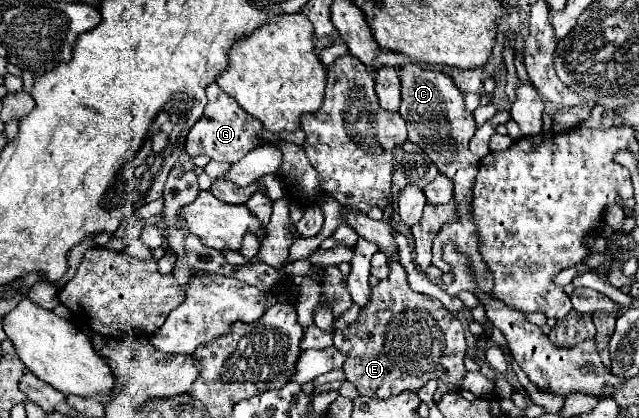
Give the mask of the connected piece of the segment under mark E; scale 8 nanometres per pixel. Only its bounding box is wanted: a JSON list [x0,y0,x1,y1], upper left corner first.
[333,260,467,398]

